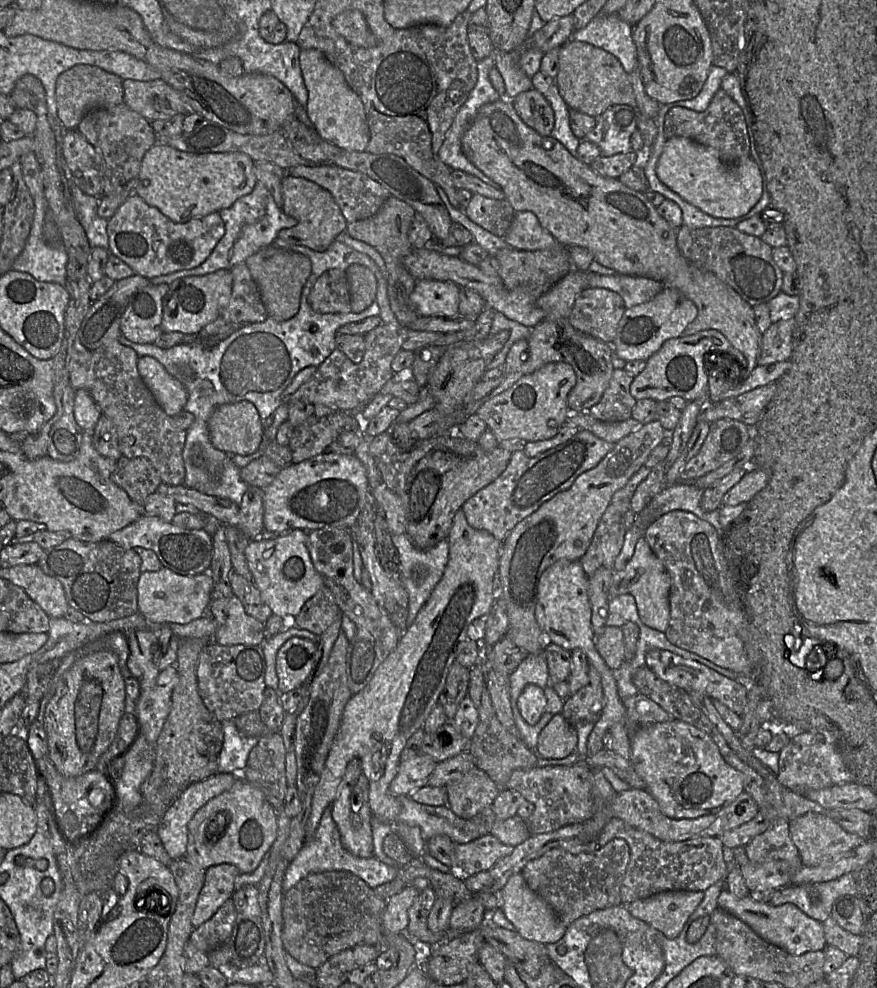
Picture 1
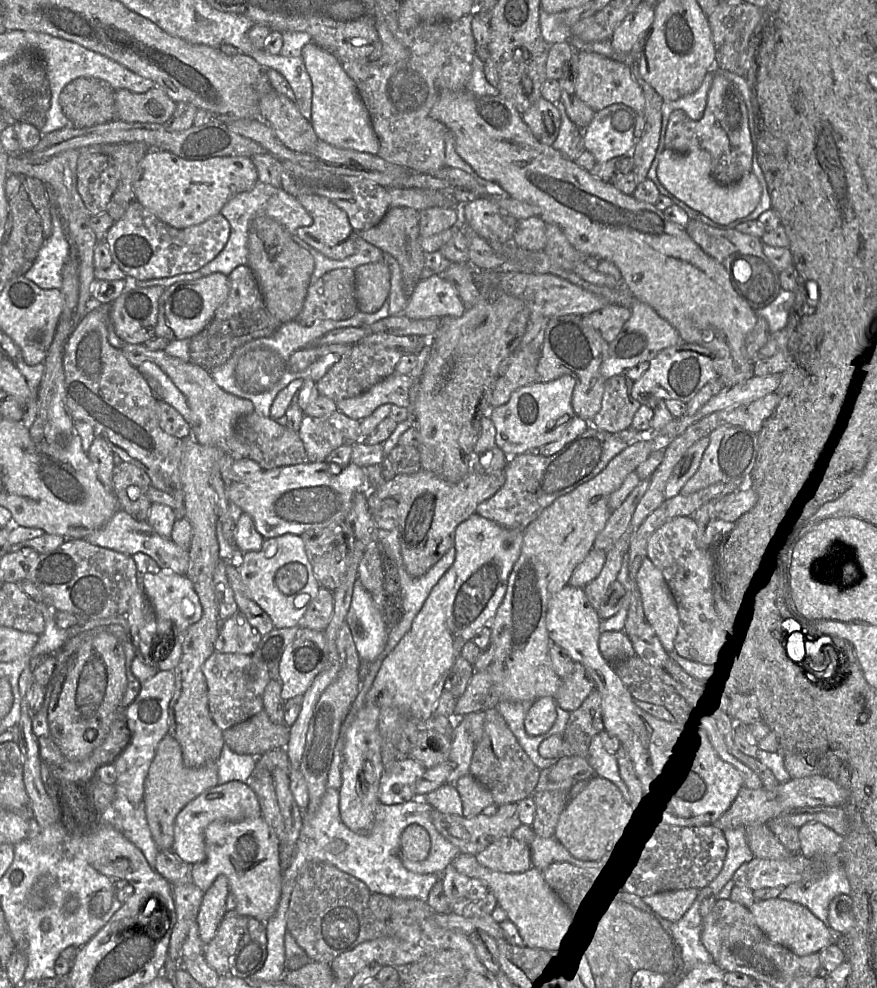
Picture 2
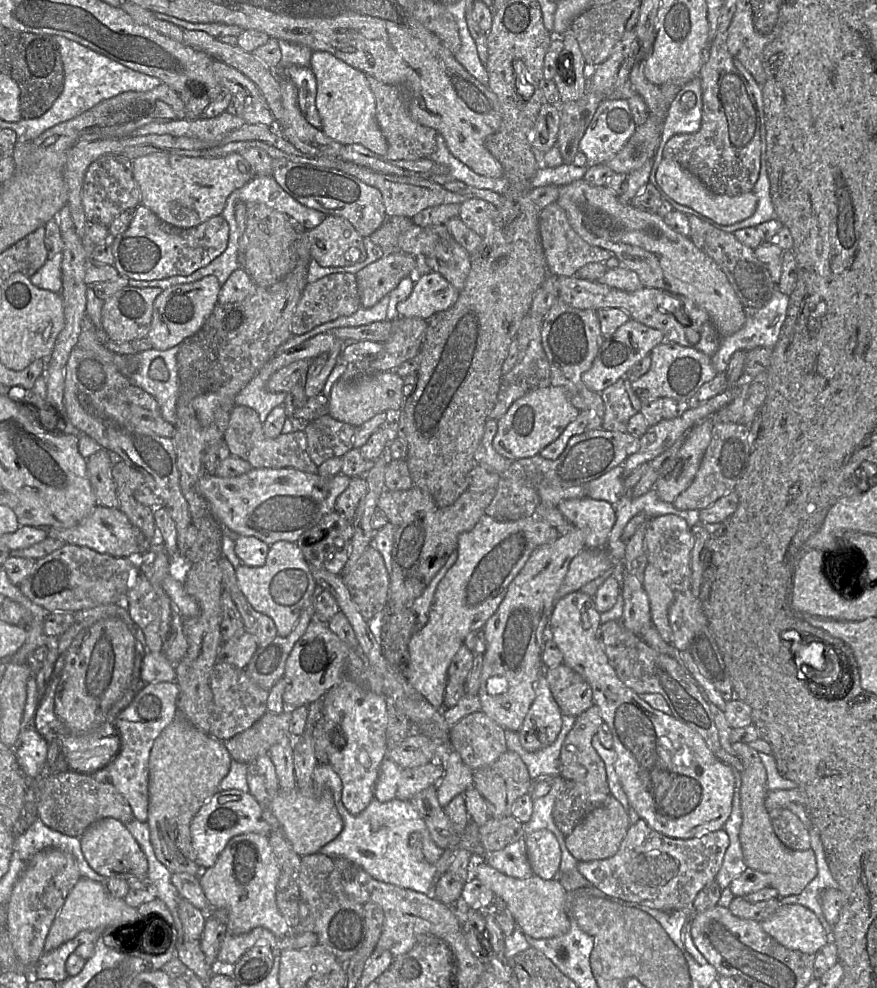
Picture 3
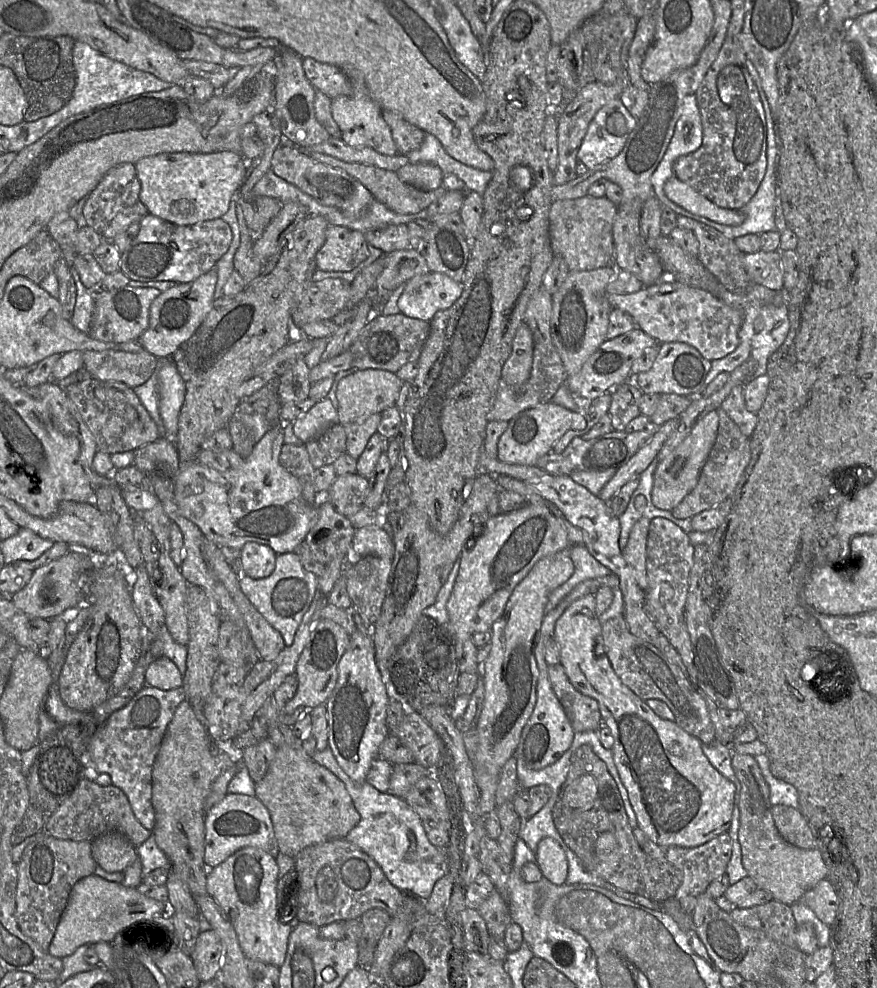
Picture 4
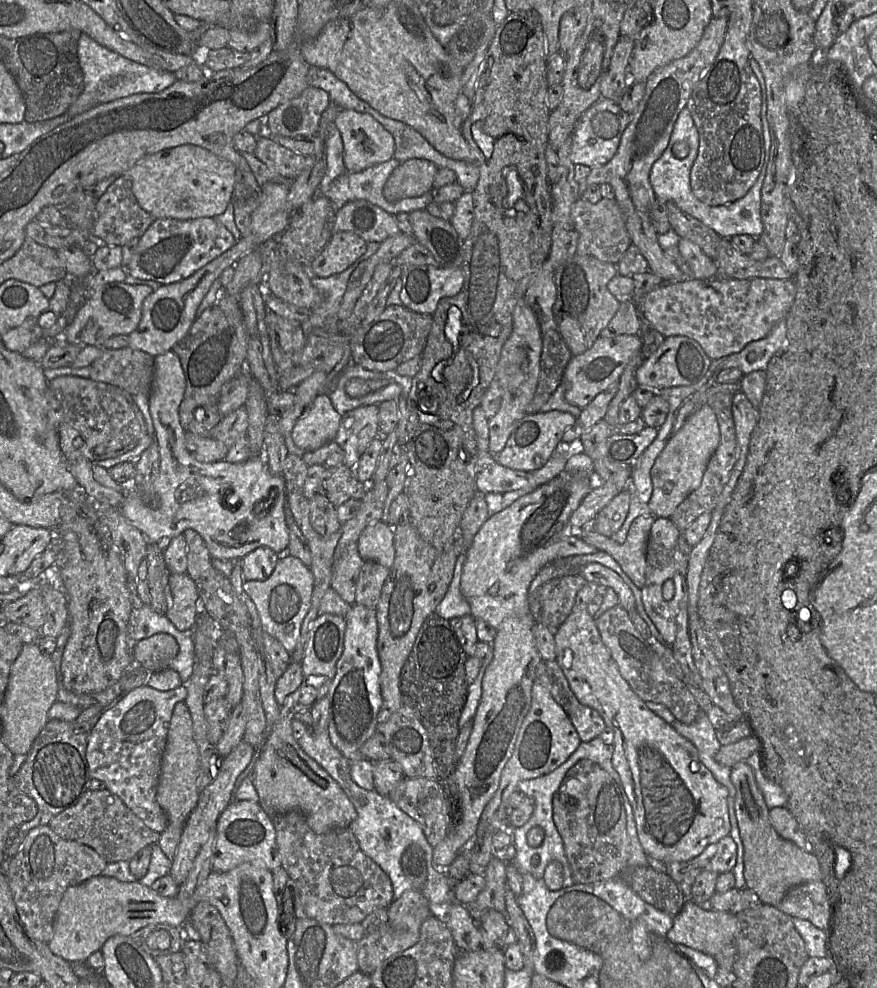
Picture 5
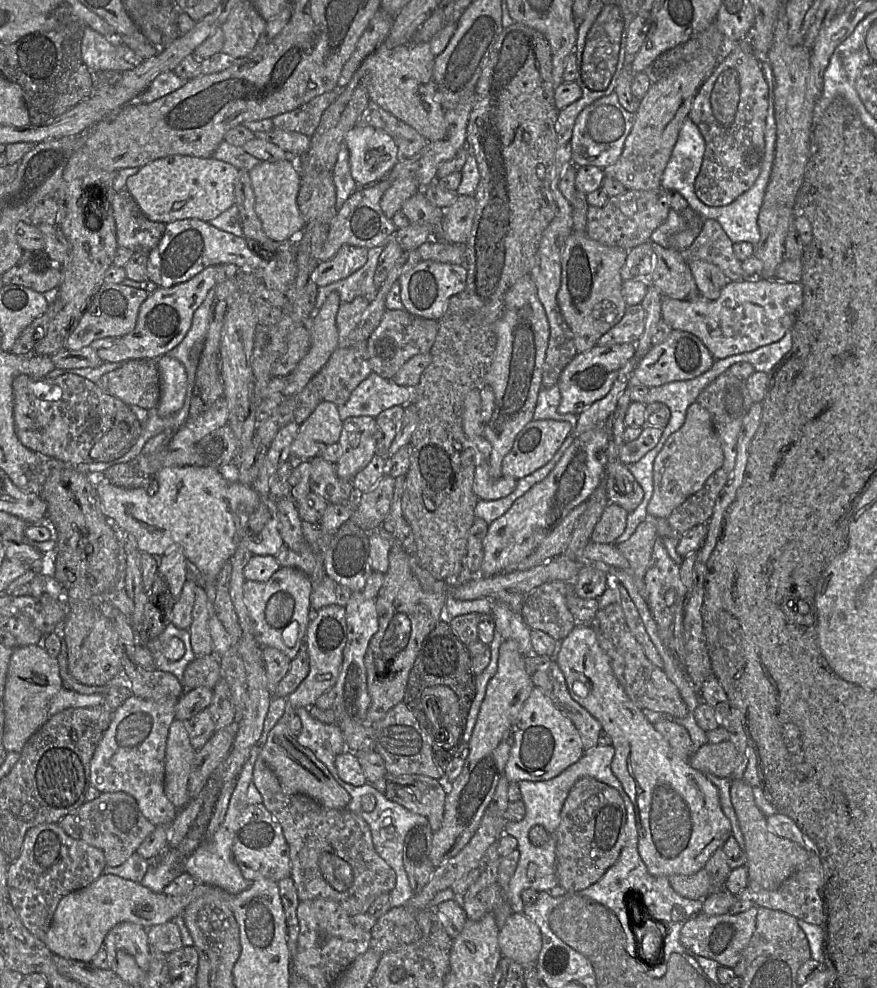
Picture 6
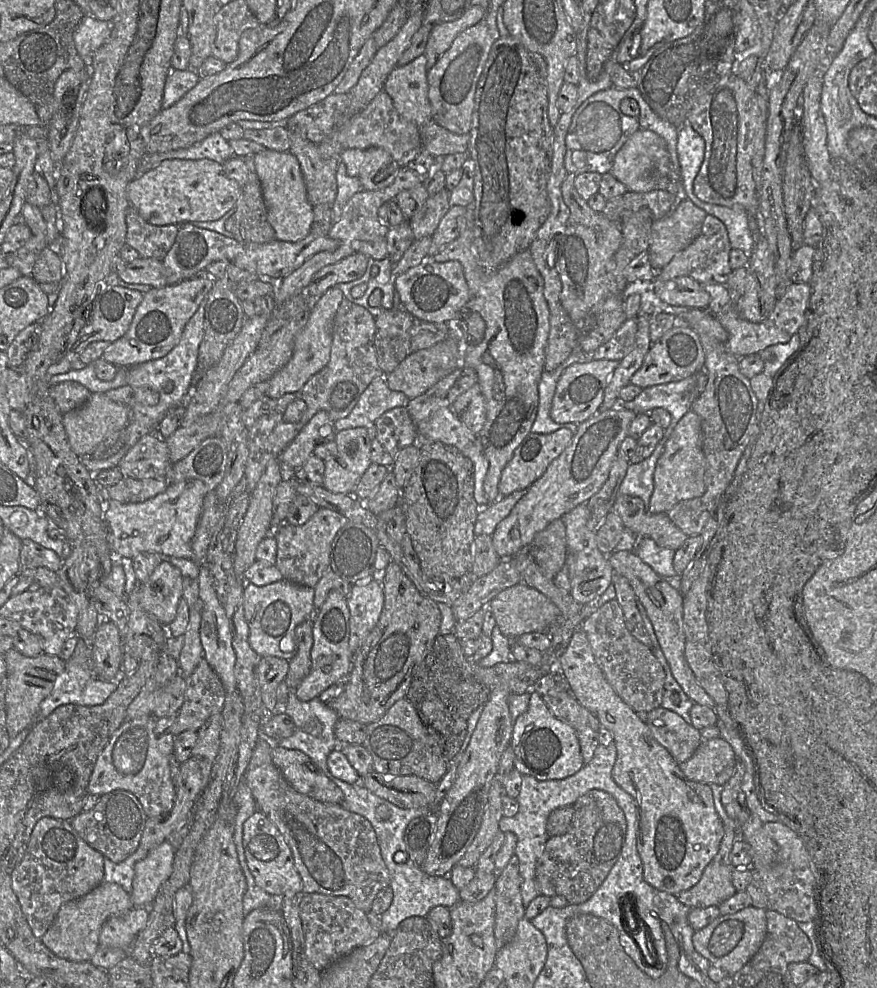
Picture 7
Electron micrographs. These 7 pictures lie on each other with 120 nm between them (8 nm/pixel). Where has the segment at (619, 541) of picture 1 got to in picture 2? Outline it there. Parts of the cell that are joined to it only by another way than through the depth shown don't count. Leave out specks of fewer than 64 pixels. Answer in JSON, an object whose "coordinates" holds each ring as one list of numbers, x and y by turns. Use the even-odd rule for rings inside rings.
{"coordinates":[[643,479,627,496,624,502,612,510,605,527,597,535,593,548,607,551,624,534,637,505,649,487,649,479]]}

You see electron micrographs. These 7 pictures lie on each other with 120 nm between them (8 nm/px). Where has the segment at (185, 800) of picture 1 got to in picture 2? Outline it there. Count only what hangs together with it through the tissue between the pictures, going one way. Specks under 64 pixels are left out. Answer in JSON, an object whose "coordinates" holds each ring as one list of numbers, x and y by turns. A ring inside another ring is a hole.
{"coordinates":[[230,781,211,787,190,801,176,816,171,851,190,866,206,859,204,831,214,821,238,822,261,817,261,808,254,791,244,782]]}

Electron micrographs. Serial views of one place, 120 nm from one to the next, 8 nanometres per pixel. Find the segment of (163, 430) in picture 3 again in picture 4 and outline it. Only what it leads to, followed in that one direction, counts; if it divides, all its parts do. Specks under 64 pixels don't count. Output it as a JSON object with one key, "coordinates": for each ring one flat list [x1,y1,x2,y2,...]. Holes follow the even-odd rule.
{"coordinates":[[83,377,64,391,93,435,97,451,109,455,134,451,163,437,134,389,122,382]]}

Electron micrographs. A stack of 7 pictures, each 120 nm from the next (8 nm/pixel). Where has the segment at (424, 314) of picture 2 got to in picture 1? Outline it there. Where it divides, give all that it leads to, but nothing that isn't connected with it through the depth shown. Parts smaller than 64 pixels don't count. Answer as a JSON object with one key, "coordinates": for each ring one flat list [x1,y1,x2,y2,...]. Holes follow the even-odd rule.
{"coordinates":[[417,281,410,300,420,316,458,314,460,287,451,281]]}

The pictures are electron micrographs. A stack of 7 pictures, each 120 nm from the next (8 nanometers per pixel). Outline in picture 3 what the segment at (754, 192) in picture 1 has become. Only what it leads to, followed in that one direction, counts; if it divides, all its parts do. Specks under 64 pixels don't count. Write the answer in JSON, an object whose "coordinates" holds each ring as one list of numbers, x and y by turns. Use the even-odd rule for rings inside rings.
{"coordinates":[[664,158,656,172,656,180,663,191,677,203,692,208,720,225,733,225,751,217,757,207,757,198,753,192,738,196,719,195,710,191,695,175,679,163]]}

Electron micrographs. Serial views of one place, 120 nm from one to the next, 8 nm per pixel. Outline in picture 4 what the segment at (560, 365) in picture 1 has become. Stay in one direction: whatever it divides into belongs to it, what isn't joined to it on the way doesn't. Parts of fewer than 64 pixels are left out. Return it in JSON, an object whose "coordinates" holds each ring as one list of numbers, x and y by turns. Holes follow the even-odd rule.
{"coordinates":[[550,401,534,408,526,409,509,422,498,441,497,457,501,462,524,466,535,466,539,458,552,452,555,443,569,430,586,427,583,413,571,411]]}

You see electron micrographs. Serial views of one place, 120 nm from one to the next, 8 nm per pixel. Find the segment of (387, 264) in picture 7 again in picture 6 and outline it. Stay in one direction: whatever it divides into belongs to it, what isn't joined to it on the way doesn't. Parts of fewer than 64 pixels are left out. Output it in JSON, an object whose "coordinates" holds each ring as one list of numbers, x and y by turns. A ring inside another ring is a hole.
{"coordinates":[[384,244,368,249,367,262,345,279,318,287,315,303,316,311,321,308,331,292,337,292,341,302,351,302,357,296,365,297,369,302,376,297,378,288,374,284,374,274]]}

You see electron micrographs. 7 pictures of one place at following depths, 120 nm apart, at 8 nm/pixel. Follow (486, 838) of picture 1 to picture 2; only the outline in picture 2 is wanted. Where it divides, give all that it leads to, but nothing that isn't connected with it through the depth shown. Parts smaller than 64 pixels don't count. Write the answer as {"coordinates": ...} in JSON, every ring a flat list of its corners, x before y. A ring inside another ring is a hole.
{"coordinates":[[512,836,494,841,475,858,483,866,500,872,522,872,533,867,529,845]]}

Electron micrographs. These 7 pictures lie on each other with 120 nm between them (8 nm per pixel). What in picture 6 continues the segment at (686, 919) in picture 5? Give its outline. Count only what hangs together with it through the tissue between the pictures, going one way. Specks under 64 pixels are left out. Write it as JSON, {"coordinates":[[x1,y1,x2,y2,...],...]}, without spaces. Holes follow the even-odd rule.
{"coordinates":[[758,907,731,914,707,915,702,912,689,918,681,928,680,941,691,952,733,968,741,959,756,928]]}

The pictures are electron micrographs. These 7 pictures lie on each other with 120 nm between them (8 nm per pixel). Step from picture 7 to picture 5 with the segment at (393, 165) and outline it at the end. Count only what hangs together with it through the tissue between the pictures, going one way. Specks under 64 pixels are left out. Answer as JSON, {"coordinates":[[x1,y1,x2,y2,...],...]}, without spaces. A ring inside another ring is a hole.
{"coordinates":[[341,109,335,125,342,137,343,163,347,173,360,173,371,166,394,159,394,137,371,115]]}

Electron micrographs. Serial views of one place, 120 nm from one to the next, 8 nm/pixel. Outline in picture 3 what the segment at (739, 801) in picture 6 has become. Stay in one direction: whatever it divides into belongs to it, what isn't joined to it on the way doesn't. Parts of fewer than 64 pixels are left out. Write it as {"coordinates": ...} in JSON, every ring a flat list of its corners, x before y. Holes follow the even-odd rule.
{"coordinates":[[736,742,732,745,735,755,739,757,743,769,741,772,741,810,742,825,740,842,747,867,761,871,769,876,770,886,774,887,780,897,800,893,817,874,814,851,793,850,785,846,774,832,771,814,765,807,767,772,759,752,746,743]]}

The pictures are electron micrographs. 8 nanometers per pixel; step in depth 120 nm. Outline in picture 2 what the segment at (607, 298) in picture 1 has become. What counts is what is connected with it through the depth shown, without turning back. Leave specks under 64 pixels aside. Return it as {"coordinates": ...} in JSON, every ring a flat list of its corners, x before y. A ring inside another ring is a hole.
{"coordinates":[[609,303,605,307,582,315,584,323,596,329,603,339,610,343,619,334,631,315,629,307]]}

